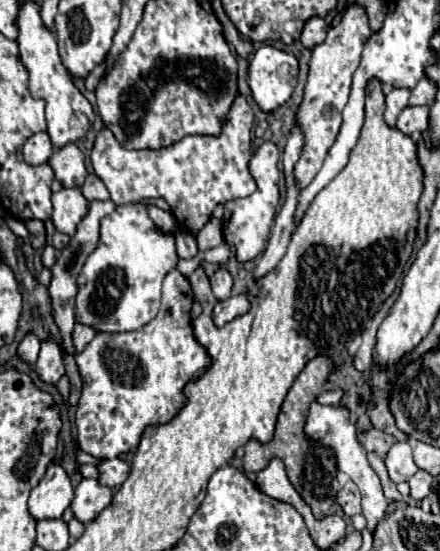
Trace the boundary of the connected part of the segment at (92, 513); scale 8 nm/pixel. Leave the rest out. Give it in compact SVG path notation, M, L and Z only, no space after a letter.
M83 478L75 488L75 498L71 504L73 516L83 524L91 522L103 508L109 506L113 498L113 488L101 486L93 478Z

